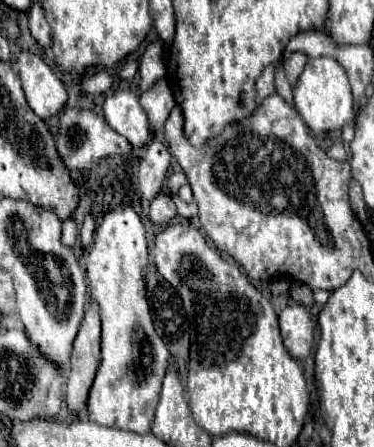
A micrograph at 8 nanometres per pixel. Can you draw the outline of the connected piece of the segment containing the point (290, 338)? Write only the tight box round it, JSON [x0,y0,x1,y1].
[279,304,313,360]

